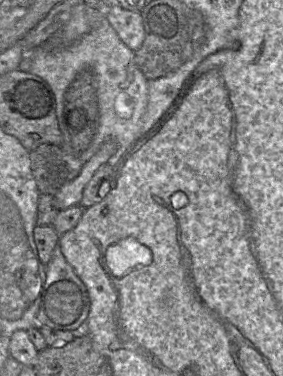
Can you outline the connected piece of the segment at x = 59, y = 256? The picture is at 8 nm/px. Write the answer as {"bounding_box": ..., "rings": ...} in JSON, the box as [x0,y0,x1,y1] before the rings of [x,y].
{"bounding_box":[35,244,90,331],"rings":[[[57,244],[51,260],[45,265],[45,281],[36,315],[35,328],[47,326],[51,329],[74,331],[87,321],[90,306],[90,298],[85,284],[67,262]]]}

